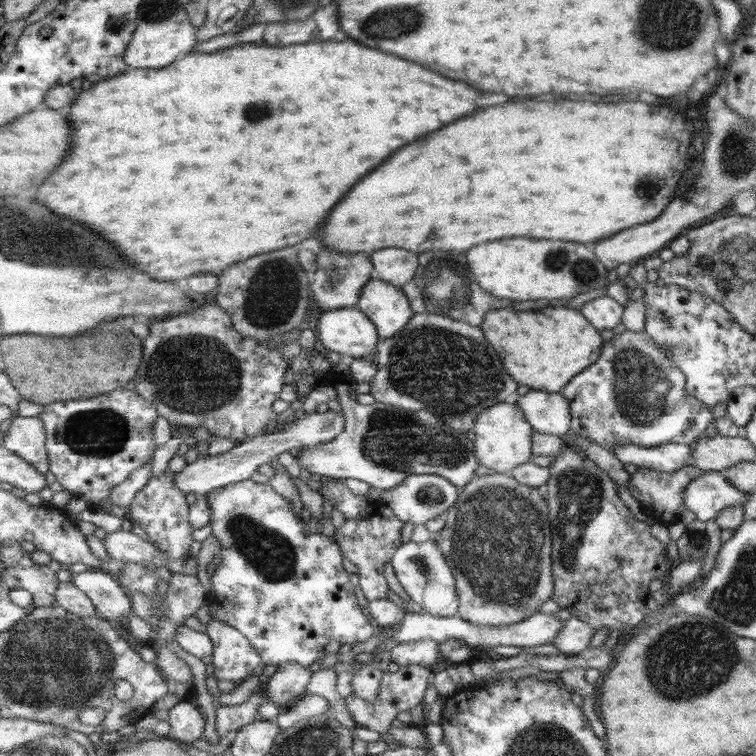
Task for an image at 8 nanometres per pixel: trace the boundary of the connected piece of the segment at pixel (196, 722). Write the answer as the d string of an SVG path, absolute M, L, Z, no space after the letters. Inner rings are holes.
M182 700L169 710L171 723L171 738L177 738L184 745L188 745L205 732L205 716L199 706L190 700Z

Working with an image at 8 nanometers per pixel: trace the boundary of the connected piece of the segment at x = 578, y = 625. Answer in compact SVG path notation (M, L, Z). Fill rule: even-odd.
M571 616L569 620L565 621L561 632L557 634L557 638L551 644L559 648L563 654L580 653L591 648L593 636L597 633L597 629L583 621L581 617Z

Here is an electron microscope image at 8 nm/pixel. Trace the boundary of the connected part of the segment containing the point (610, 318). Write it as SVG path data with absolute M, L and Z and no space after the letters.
M607 295L585 302L580 310L599 331L612 331L622 322L623 305Z

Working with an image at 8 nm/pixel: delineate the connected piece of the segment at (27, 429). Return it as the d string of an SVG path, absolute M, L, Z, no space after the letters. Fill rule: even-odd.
M38 415L16 416L3 436L2 444L38 468L42 474L52 472L47 450L47 427Z

